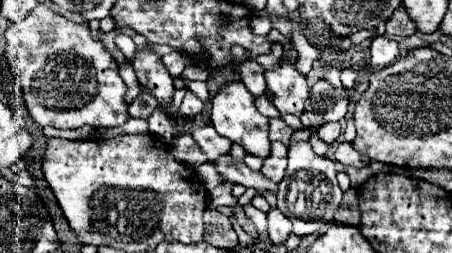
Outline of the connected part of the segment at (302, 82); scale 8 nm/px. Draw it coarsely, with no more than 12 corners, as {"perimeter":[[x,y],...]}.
{"perimeter":[[283,58],[265,72],[281,114],[301,114],[307,78]]}

